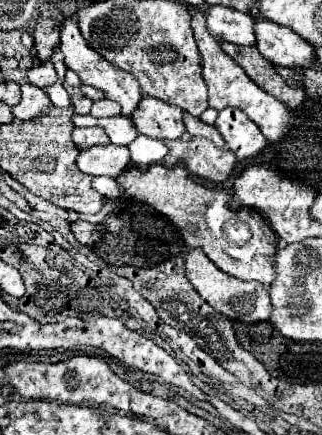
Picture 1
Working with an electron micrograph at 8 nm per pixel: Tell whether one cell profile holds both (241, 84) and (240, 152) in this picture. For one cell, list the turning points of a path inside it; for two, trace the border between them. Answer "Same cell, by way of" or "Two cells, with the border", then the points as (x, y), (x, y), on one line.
Two cells, with the border (219, 111), (228, 107), (239, 108), (239, 110), (242, 110), (255, 122), (266, 139)

